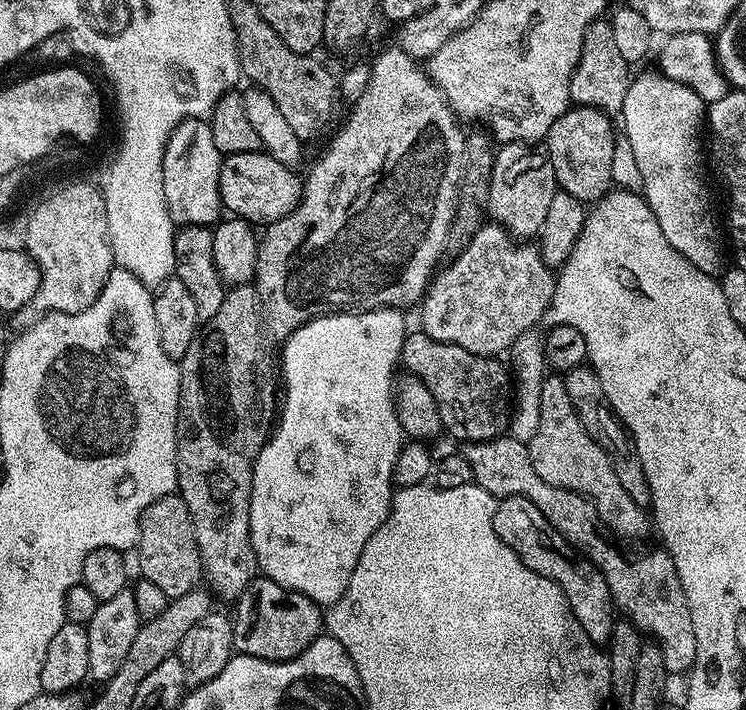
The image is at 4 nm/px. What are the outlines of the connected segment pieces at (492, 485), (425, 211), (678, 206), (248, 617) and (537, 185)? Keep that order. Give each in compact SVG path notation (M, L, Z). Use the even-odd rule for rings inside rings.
M505 434L497 440L465 443L462 453L470 464L477 486L497 498L521 496L534 502L534 506L542 510L546 522L550 522L550 526L562 534L564 541L599 570L602 578L606 578L606 586L610 586L613 605L641 633L648 635L649 632L652 635L649 637L660 645L669 674L686 674L692 669L698 650L698 642L694 638L694 618L690 618L690 606L686 602L682 582L678 582L674 558L670 558L663 547L656 546L653 552L644 548L641 552L628 552L624 556L623 550L616 545L617 537L604 525L598 510L584 495L565 488L555 488L550 486L550 482L542 482L542 478L538 478L530 462L528 445L523 439L515 440L512 434Z
M392 46L392 48L384 48L376 56L376 61L371 61L370 64L370 82L366 86L366 90L362 90L362 98L358 98L351 105L352 113L348 116L348 121L341 126L336 132L336 137L328 144L328 149L321 154L316 160L316 165L309 170L308 176L303 177L304 193L302 198L298 202L298 206L290 214L286 214L286 218L276 220L272 224L267 225L266 231L268 232L259 241L260 249L258 250L258 258L256 259L256 274L254 277L254 287L256 289L256 295L260 297L260 303L263 311L266 313L267 319L277 324L280 328L285 330L291 330L293 328L300 328L306 322L310 322L314 318L319 316L330 316L333 312L347 312L349 310L355 310L357 312L370 312L374 308L399 308L401 310L408 310L408 307L419 305L420 301L424 298L424 293L428 290L428 285L432 283L432 277L437 271L438 265L441 263L440 255L446 252L448 248L448 235L450 234L450 226L452 225L452 219L456 213L456 191L460 185L460 179L462 178L462 170L464 169L464 138L466 135L465 129L462 127L461 121L458 119L455 112L452 111L452 107L448 105L448 99L442 95L438 90L438 86L429 77L427 71L422 67L421 61L416 57L406 54L400 49L399 46Z
M659 71L644 72L626 90L622 134L629 139L642 174L642 195L647 200L666 242L698 270L719 277L726 264L720 261L720 232L712 217L708 188L700 173L700 131L706 128L706 102L685 84L666 78Z
M254 578L246 586L239 600L235 601L236 613L231 613L232 622L232 646L239 655L253 656L263 660L289 660L302 650L306 650L316 641L316 637L322 632L322 608L310 598L302 594L292 592L288 588L278 586L278 582L267 578Z
M535 143L503 145L496 153L494 170L490 174L490 198L488 199L487 215L495 223L505 228L508 235L513 238L532 238L539 233L542 222L546 222L546 210L550 207L554 194L558 191L554 167L551 166L548 153L536 148L539 147Z

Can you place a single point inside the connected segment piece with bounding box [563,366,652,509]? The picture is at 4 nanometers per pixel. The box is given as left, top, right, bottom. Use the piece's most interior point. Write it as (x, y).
(590, 403)

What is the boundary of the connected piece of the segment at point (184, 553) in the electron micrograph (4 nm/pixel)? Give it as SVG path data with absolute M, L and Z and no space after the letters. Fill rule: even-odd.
M179 494L163 496L146 506L146 510L140 515L139 552L139 575L154 582L154 586L158 586L162 594L170 598L181 596L201 583L200 551L194 538L192 515L190 510L186 510L186 502Z

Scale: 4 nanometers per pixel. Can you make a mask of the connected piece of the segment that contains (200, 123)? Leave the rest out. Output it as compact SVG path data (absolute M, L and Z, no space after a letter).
M207 119L183 120L170 134L162 158L162 190L172 223L177 226L203 224L212 226L221 219L222 205L218 174L222 154L214 146L212 125Z

